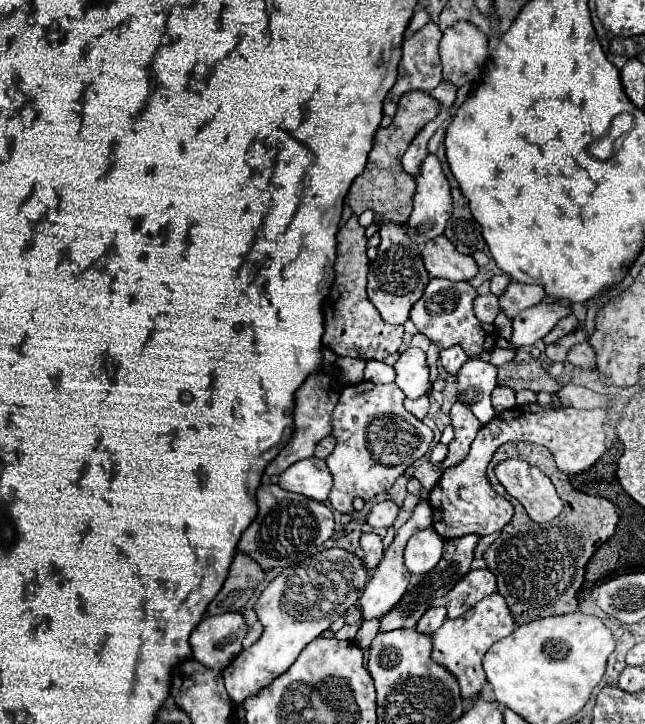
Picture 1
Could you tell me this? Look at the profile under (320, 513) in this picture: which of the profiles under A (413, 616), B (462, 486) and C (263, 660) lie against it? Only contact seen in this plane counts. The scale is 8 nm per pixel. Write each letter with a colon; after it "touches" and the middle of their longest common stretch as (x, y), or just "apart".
A: apart
B: apart
C: touches (301, 561)

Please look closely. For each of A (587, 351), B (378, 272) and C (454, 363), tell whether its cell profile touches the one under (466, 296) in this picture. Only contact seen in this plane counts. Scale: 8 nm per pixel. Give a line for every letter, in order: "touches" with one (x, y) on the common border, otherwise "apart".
A: apart
B: touches (419, 297)
C: touches (458, 345)

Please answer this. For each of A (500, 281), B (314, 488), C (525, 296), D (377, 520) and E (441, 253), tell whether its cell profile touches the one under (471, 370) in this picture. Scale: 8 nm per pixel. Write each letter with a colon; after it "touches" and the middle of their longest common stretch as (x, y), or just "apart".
A: apart
B: apart
C: apart
D: apart
E: apart

